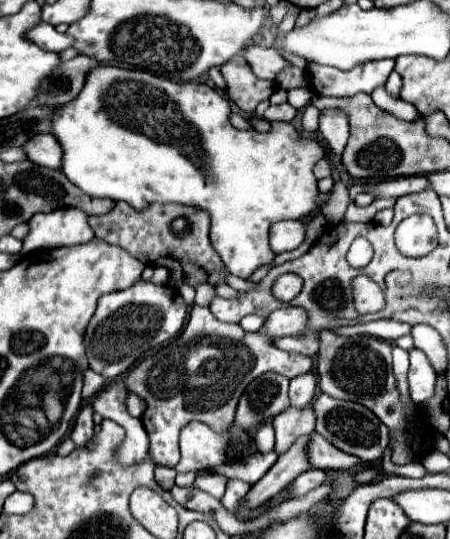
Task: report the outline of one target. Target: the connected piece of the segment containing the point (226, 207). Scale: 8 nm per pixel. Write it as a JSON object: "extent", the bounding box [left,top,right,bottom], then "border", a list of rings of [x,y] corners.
{"extent":[51,65,325,279],"border":[[[103,65],[103,67],[97,67],[89,73],[87,83],[85,83],[83,91],[79,93],[79,97],[73,99],[71,103],[63,105],[63,111],[59,109],[59,113],[55,113],[55,117],[51,117],[51,123],[53,123],[53,135],[63,145],[63,167],[61,169],[71,183],[75,183],[79,189],[83,189],[85,193],[89,193],[93,197],[109,197],[113,201],[123,199],[133,209],[145,209],[151,203],[181,203],[181,205],[207,209],[207,213],[211,217],[211,233],[209,233],[211,243],[213,243],[215,251],[221,255],[229,273],[237,275],[241,279],[249,279],[261,265],[267,265],[275,259],[275,253],[269,247],[269,227],[273,223],[283,221],[283,219],[309,217],[319,207],[319,187],[317,187],[317,179],[313,175],[313,167],[319,159],[323,159],[325,149],[313,139],[299,137],[295,127],[285,121],[273,121],[271,131],[267,131],[267,133],[259,133],[255,129],[245,129],[245,131],[235,129],[229,123],[229,101],[217,89],[213,89],[205,83],[175,83],[175,81],[171,81],[167,77],[159,77],[155,73]]]}

